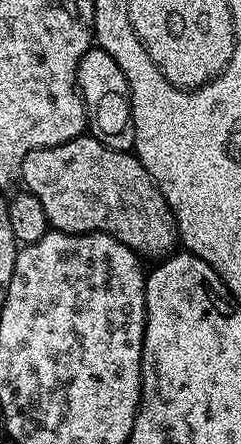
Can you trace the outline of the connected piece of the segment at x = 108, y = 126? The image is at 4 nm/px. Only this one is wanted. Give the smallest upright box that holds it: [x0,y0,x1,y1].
[78,47,135,151]

